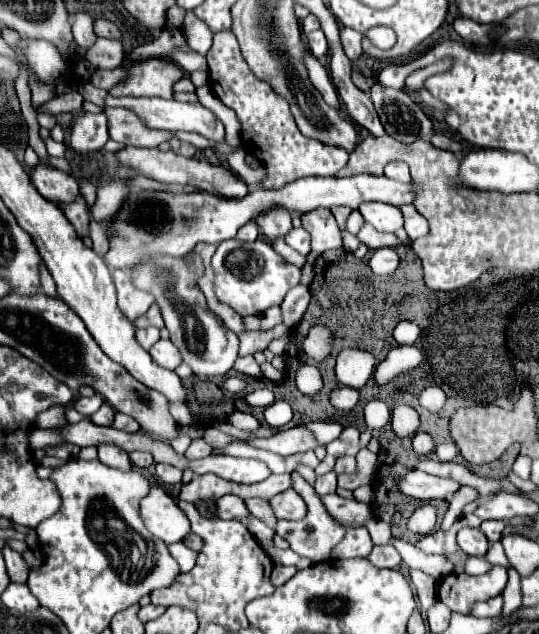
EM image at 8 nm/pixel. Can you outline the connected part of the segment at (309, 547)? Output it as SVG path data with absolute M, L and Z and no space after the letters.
M293 472L293 474L291 474L291 484L293 484L293 488L297 488L297 492L301 494L303 500L309 500L309 512L307 512L307 516L305 516L303 520L299 520L299 522L279 520L279 524L277 524L277 534L283 536L283 538L291 544L291 548L293 548L295 554L299 554L299 556L303 556L303 558L309 558L309 560L313 560L313 562L325 562L325 560L329 560L333 546L335 546L335 544L341 540L341 536L345 536L345 532L347 532L349 528L353 528L353 526L341 526L341 524L337 524L337 522L327 514L327 510L323 508L323 504L321 504L321 500L319 500L317 492L313 490L313 486L311 486L309 482L305 482L301 474L295 474L295 472Z

